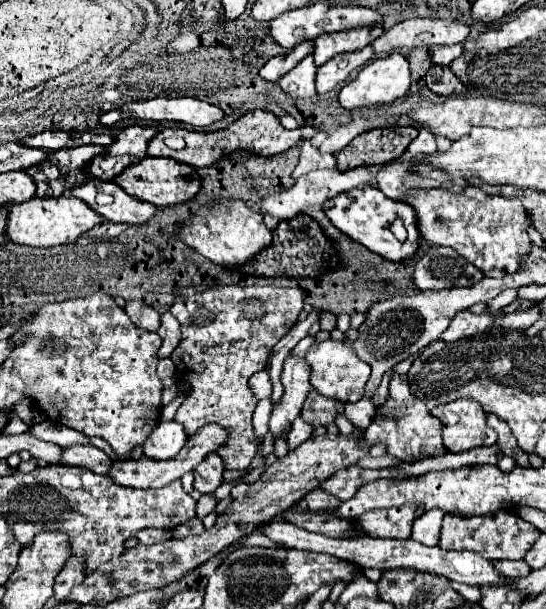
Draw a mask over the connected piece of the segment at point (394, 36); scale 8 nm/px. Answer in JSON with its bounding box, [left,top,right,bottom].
[374,19,470,53]

